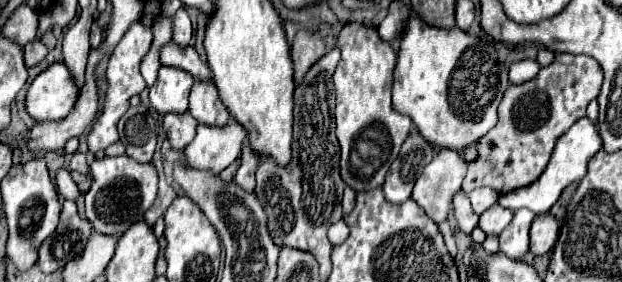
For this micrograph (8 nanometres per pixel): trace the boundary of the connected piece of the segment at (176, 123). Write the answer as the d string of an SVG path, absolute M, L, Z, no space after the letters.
M171 112L163 118L163 130L173 150L183 150L195 138L195 128L197 128L197 120L193 120L189 112L185 114Z

